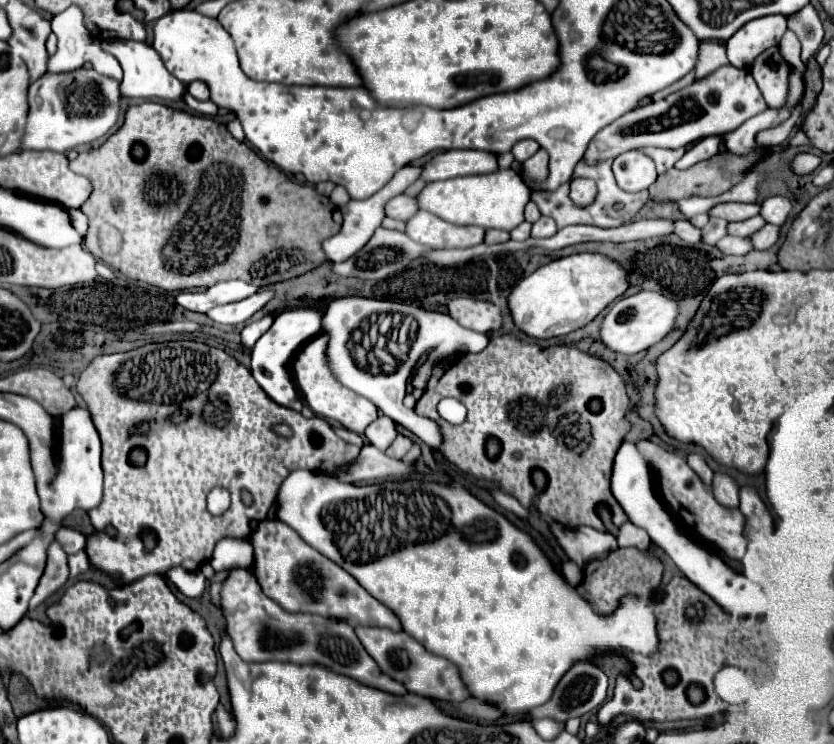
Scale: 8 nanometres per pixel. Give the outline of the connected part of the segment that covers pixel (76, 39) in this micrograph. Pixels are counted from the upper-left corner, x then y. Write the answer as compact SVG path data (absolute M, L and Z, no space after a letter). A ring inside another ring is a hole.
M72 5L66 11L62 11L60 15L56 15L52 19L52 31L58 37L58 51L48 59L48 73L70 73L70 71L84 67L86 63L90 63L101 75L112 77L118 83L122 81L123 71L119 62L115 57L104 52L101 48L101 40L94 37L84 27L84 16L78 7Z

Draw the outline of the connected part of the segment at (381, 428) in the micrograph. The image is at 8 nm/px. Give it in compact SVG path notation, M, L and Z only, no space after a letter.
M380 415L374 423L370 423L366 427L364 435L370 445L374 445L380 451L386 451L390 447L390 443L396 439L396 423L390 417Z

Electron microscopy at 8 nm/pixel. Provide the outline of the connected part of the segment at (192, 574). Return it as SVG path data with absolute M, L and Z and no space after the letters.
M174 567L168 571L168 579L188 597L200 597L206 587L206 577L202 571L184 571L182 567Z

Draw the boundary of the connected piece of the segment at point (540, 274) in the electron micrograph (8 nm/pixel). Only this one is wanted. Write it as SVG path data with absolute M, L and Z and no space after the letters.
M578 253L550 261L522 279L508 295L508 309L514 325L522 333L532 339L552 339L588 325L626 287L626 271L618 263L598 253Z

